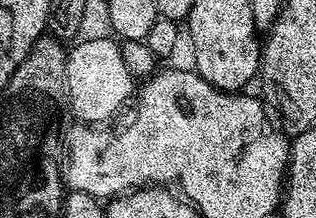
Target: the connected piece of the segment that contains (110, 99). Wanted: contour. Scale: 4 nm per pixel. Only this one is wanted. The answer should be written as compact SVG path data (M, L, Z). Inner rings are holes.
M109 37L107 39L101 40L83 40L76 41L74 45L70 47L69 53L67 55L67 94L71 97L71 114L74 117L79 117L78 121L83 124L103 124L99 122L103 122L106 118L111 118L115 113L118 112L119 109L122 108L123 105L126 104L127 101L132 101L133 95L137 90L137 82L136 79L132 78L131 73L129 72L129 68L125 68L125 60L121 58L121 52L119 51L120 43L116 41L114 37Z

